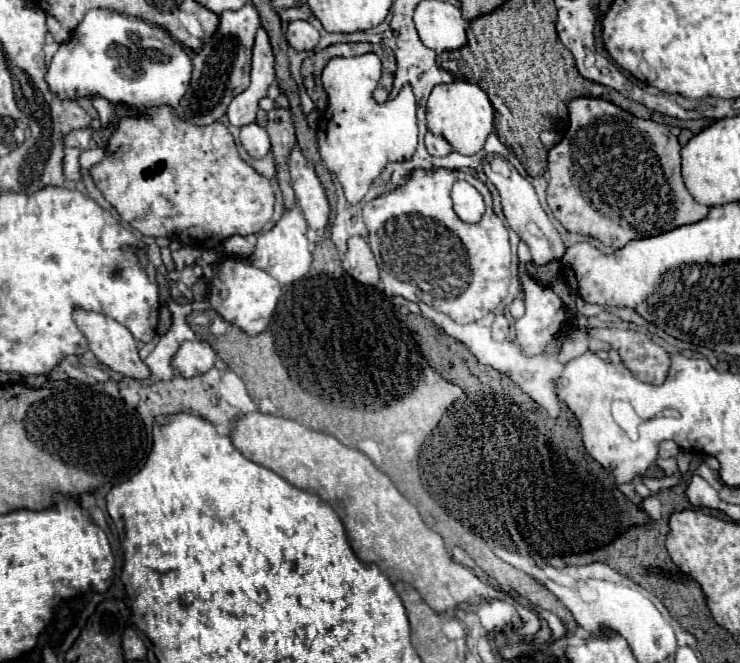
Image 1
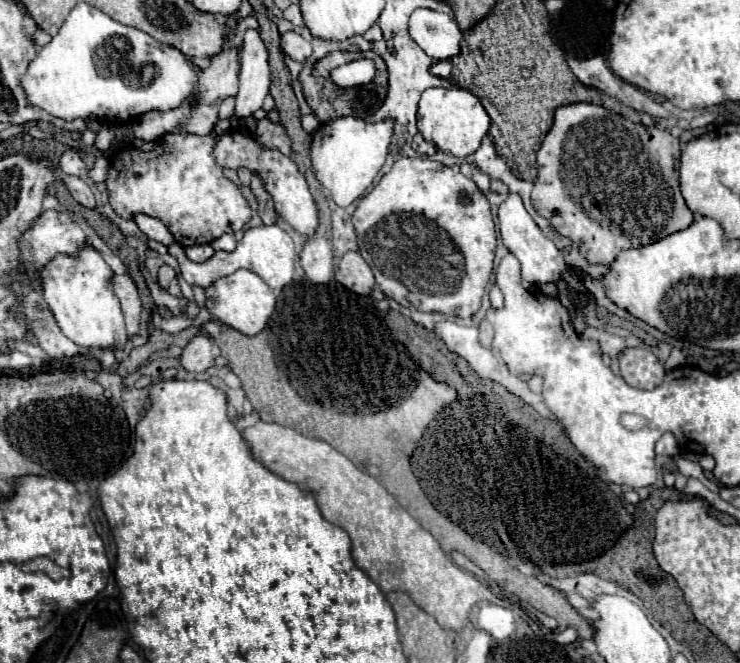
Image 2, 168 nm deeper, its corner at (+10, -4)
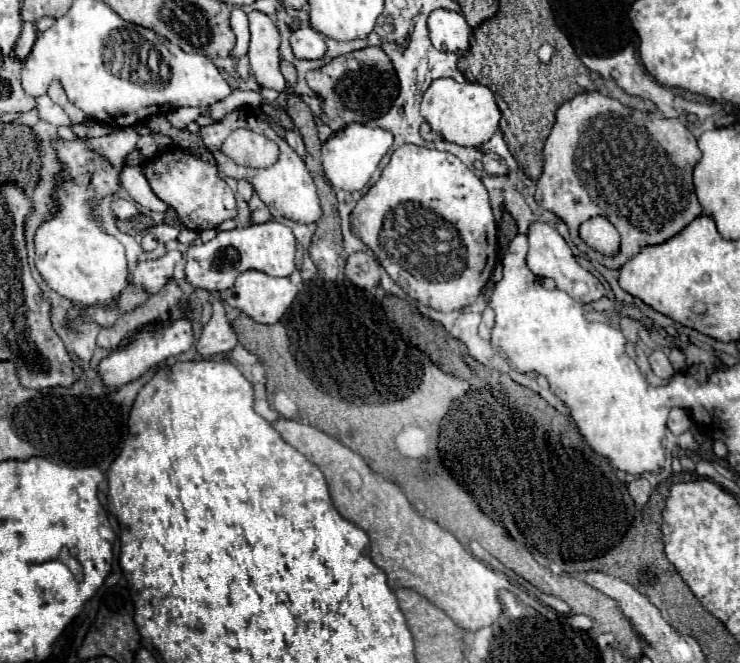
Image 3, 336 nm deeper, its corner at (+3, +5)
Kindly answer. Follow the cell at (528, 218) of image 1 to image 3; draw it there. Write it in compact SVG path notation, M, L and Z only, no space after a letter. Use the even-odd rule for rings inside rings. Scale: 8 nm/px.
M534 222L530 226L528 240L530 240L530 250L528 250L528 258L526 258L528 260L528 268L538 278L552 278L560 290L564 290L576 302L582 302L582 304L596 302L596 300L600 300L606 294L602 282L596 276L592 276L588 270L584 270L580 264L576 264L570 246L564 242L564 238L558 234L556 228L552 228L546 222Z

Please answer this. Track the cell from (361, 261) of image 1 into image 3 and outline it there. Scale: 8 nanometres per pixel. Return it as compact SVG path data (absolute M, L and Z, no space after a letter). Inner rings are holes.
M354 252L346 262L346 278L362 290L372 290L380 284L380 266L368 252Z

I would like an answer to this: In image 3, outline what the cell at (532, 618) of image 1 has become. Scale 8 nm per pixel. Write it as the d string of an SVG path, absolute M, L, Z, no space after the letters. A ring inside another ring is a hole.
M280 418L274 428L290 446L322 470L336 510L370 536L370 556L376 566L386 572L392 590L396 590L398 584L416 590L444 610L460 628L472 632L492 626L498 620L502 614L502 604L498 600L500 590L514 592L524 604L534 606L540 612L542 604L538 600L530 598L524 588L512 584L504 574L494 572L484 562L476 560L448 530L420 516L402 490L394 482L372 472L360 454L310 424ZM350 470L356 470L356 486L348 480Z

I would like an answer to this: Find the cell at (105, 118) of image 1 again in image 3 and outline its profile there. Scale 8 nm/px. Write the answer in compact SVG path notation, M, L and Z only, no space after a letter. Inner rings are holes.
M118 128L108 136L102 138L92 138L86 142L80 140L52 140L52 148L58 156L58 162L64 166L60 170L60 174L56 176L56 186L54 186L54 200L56 200L56 214L50 216L48 220L44 220L38 230L34 232L34 264L38 268L38 272L42 274L42 278L46 280L46 284L56 290L60 296L68 298L74 304L82 304L82 306L96 306L96 308L104 308L108 304L114 302L114 298L126 288L126 254L124 254L124 246L118 242L118 238L110 236L108 232L102 230L100 220L94 212L94 206L106 198L106 196L114 196L120 190L120 172L126 164L126 156L136 148L140 134L134 128Z

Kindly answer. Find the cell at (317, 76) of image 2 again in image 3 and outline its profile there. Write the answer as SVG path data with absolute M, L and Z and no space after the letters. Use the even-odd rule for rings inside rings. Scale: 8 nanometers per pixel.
M370 46L364 50L338 56L320 70L308 72L306 82L314 90L314 94L322 100L322 112L318 118L326 126L330 126L332 132L338 132L354 122L368 124L384 116L400 90L394 66L380 46Z

